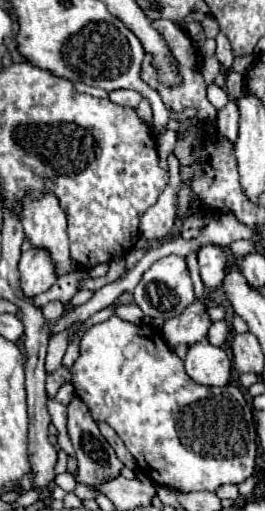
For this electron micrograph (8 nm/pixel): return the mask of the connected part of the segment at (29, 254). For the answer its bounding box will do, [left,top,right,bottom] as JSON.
[18,249,58,297]

